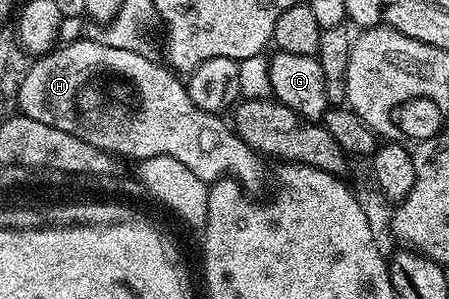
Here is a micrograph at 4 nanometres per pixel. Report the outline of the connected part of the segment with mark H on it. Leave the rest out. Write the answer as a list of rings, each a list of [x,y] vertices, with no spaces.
[[[90,38],[83,42],[70,42],[67,46],[59,45],[49,54],[31,61],[18,89],[17,109],[32,120],[40,120],[40,124],[60,128],[60,132],[72,132],[72,136],[80,136],[80,140],[119,159],[141,160],[167,154],[172,156],[172,160],[180,160],[184,168],[196,172],[196,176],[207,184],[227,174],[234,175],[244,184],[256,181],[259,155],[234,133],[231,123],[227,119],[225,122],[225,117],[196,108],[186,91],[186,82],[178,79],[181,77],[165,65],[162,67],[144,55],[137,50],[112,48],[103,40],[93,42]]]

